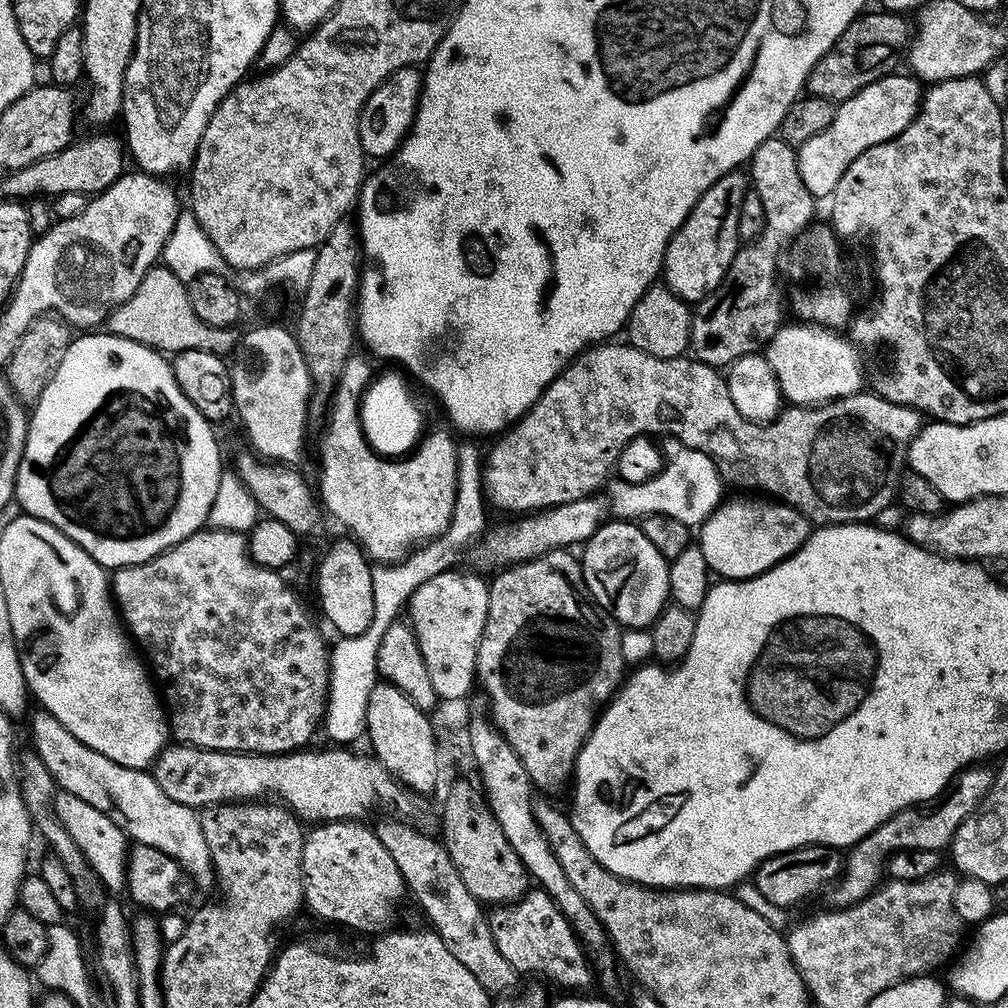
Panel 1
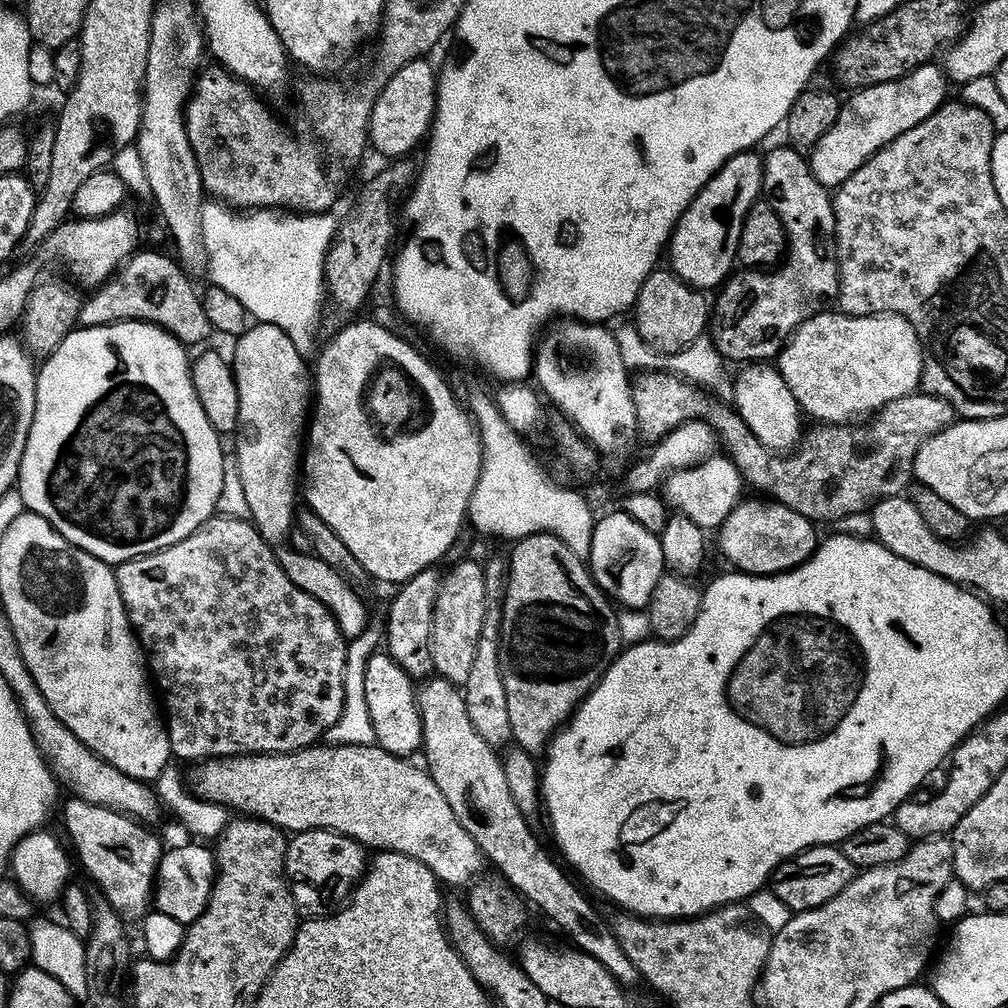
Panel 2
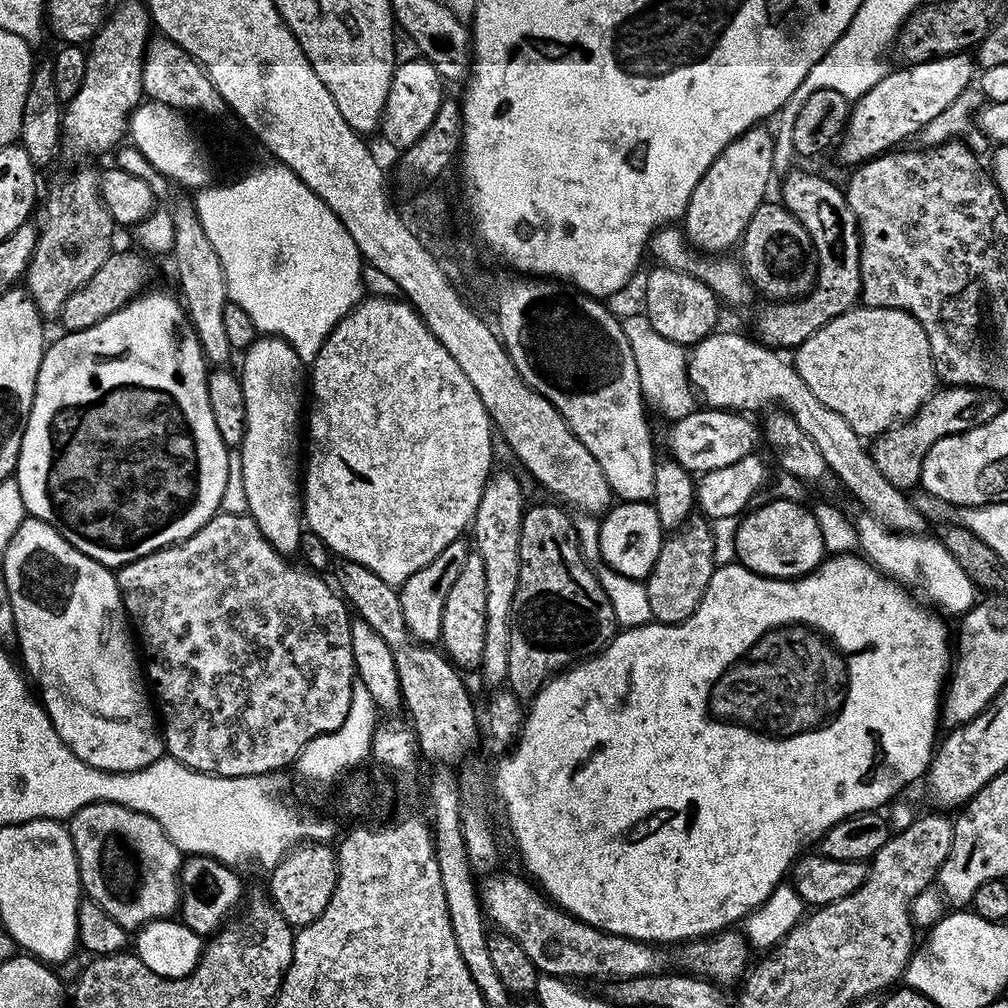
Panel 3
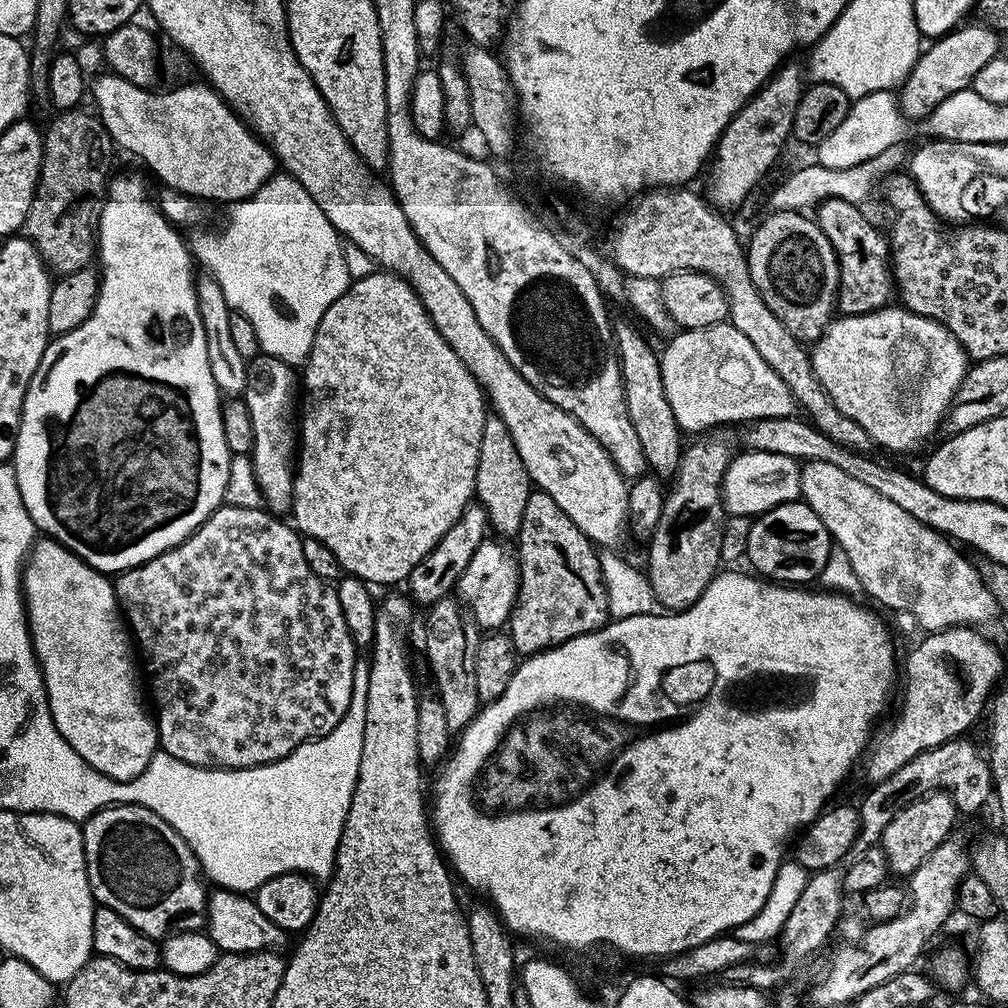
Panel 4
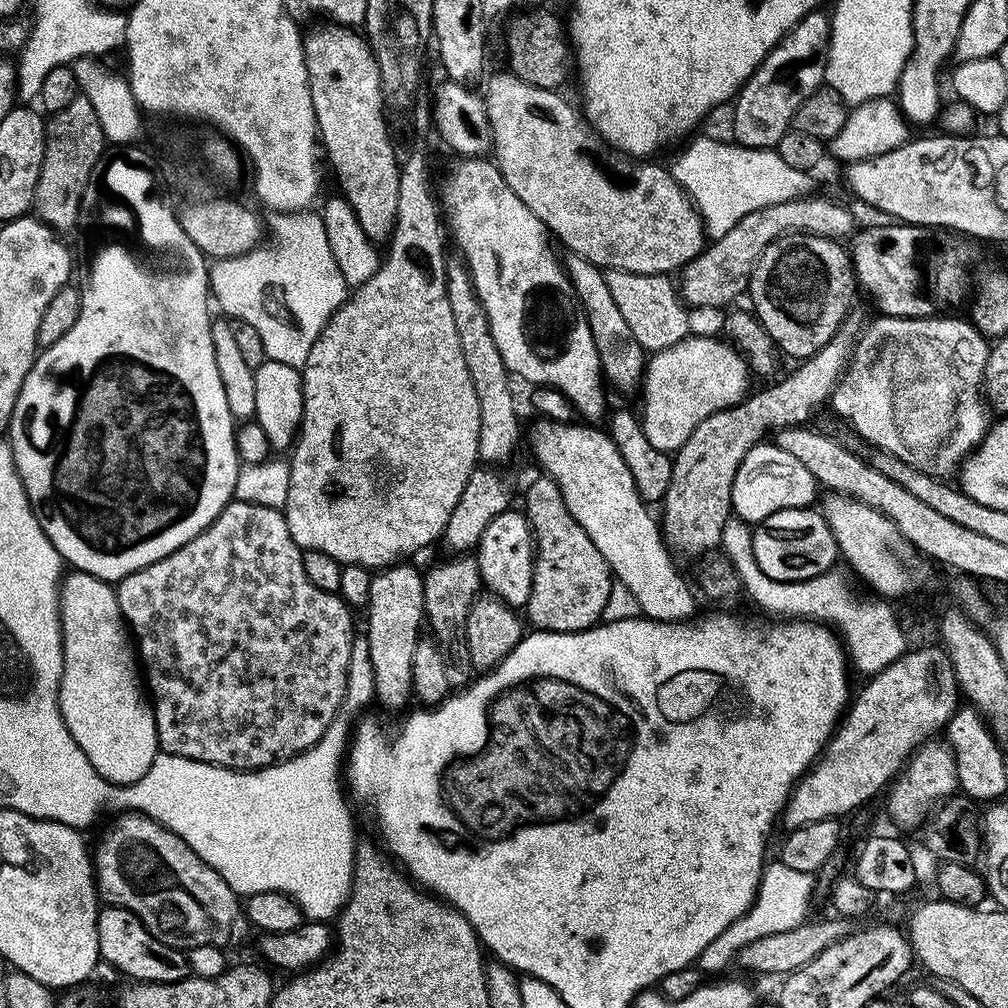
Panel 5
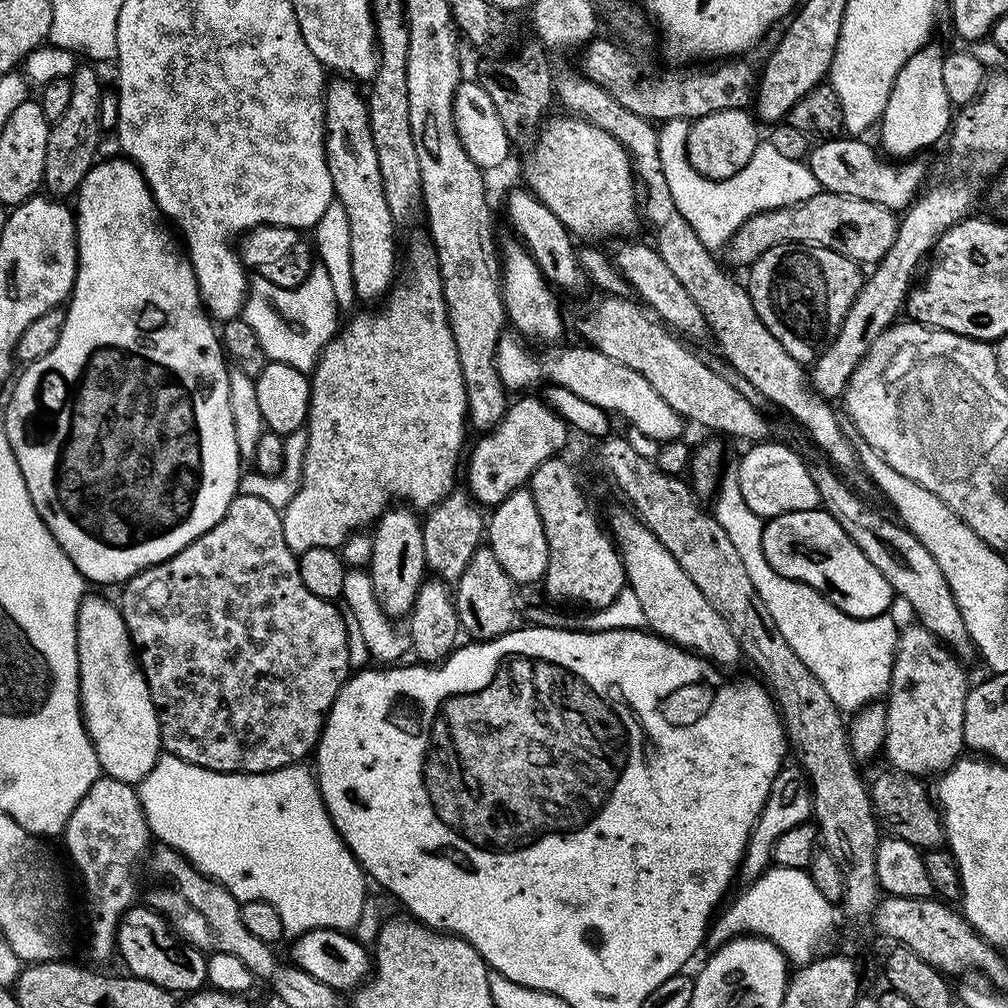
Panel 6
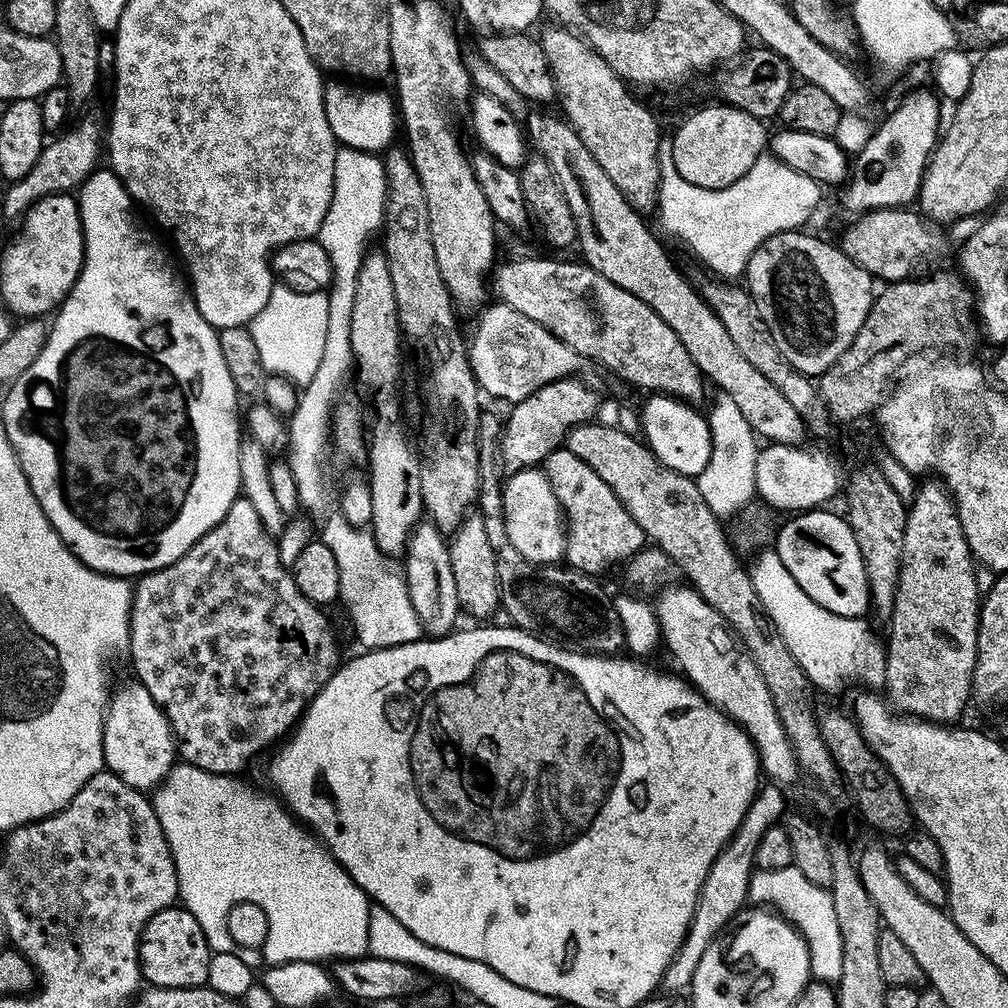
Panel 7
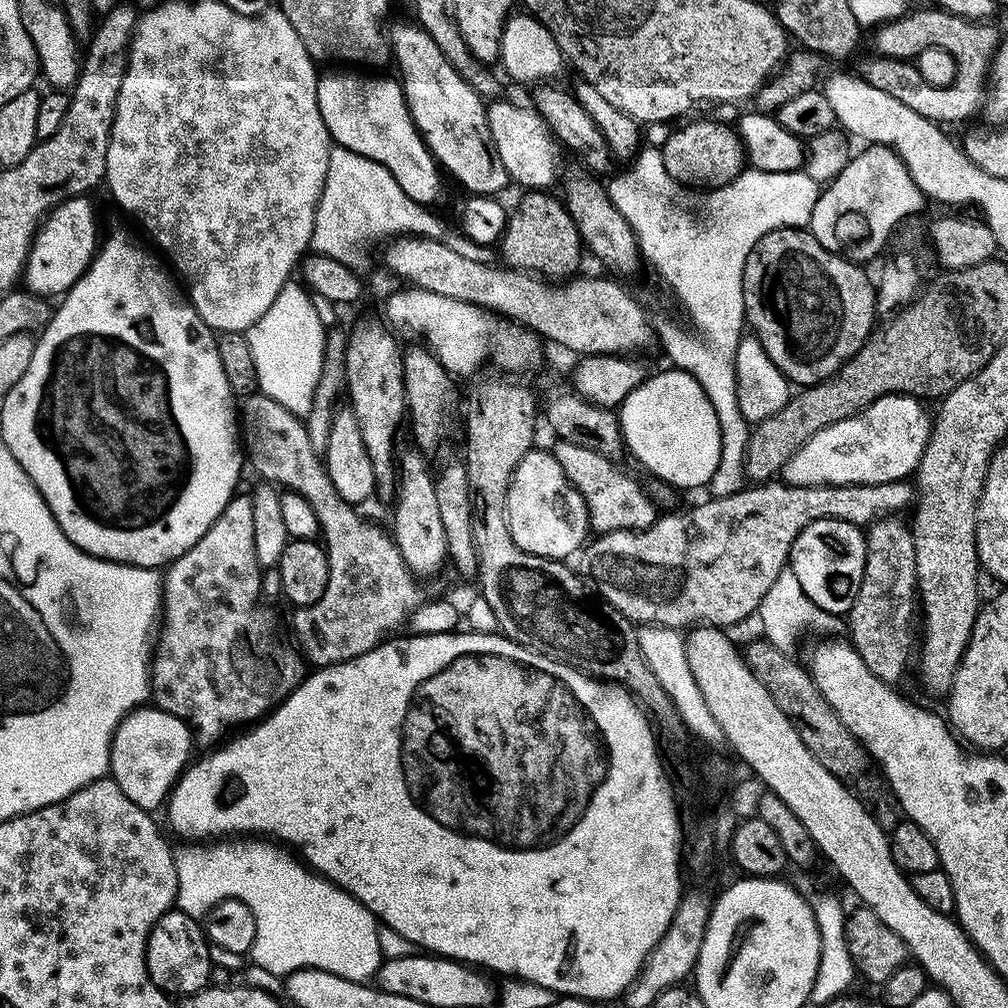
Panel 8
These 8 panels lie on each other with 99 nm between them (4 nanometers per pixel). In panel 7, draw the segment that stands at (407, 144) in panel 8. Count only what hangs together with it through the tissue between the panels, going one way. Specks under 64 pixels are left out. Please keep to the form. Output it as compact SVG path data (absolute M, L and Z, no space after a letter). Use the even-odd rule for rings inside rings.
M329 83L324 89L324 109L326 110L327 122L330 124L333 137L345 147L356 148L360 151L382 152L385 151L395 140L394 134L398 132L398 112L395 99L382 90L374 90L372 86L350 86L348 84Z

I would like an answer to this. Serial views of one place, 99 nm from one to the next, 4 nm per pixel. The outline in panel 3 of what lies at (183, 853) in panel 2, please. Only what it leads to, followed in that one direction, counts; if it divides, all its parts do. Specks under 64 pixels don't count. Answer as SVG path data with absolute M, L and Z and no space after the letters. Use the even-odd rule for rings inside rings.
M189 855L181 863L178 916L192 932L193 937L215 936L224 927L229 917L241 907L246 891L244 892L244 884L236 872L239 871L233 870L229 865L223 864L221 860L216 860L212 856Z

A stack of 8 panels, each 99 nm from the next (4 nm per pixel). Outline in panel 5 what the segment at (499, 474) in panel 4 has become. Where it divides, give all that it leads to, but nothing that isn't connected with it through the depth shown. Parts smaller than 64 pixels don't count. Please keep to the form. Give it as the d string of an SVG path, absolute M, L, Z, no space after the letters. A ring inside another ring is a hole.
M460 258L449 259L445 270L445 286L450 298L450 314L454 314L454 327L458 329L458 342L462 342L462 354L466 358L466 370L470 370L470 382L474 382L474 395L478 397L478 457L485 465L504 466L516 452L520 436L520 416L516 413L516 396L512 393L512 380L498 346L494 346L494 334L490 334L490 322L486 310L472 285L468 268Z

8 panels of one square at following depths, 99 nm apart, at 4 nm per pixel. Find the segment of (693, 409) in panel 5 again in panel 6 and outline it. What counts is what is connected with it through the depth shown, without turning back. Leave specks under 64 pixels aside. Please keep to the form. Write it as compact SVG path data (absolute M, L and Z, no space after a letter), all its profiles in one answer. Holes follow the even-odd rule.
M505 334L500 337L496 351L498 374L504 387L513 393L523 393L531 389L528 388L531 384L536 384L539 380L548 380L544 382L578 394L578 398L598 406L603 412L609 414L617 412L626 423L633 424L648 440L676 442L683 437L680 435L686 427L684 417L679 416L670 406L666 406L660 395L650 386L650 382L646 382L642 374L630 370L630 366L622 366L614 362L614 358L606 358L606 354L591 346L583 346L584 348L552 346L549 347L552 348L549 352L535 356L534 353L524 349L523 343L525 344L525 341L519 335Z

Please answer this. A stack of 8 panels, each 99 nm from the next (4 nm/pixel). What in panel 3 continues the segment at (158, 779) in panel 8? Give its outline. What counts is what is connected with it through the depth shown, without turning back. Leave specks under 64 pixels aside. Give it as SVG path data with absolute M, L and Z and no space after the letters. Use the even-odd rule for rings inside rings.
M26 518L20 523L14 538L10 538L10 542L3 548L2 556L4 556L2 570L6 574L6 590L10 590L10 606L14 606L16 644L18 649L20 648L21 656L19 656L19 659L22 661L23 671L31 677L34 684L34 679L36 679L37 685L35 684L35 687L38 689L39 699L48 712L48 717L51 718L52 724L56 727L56 732L62 738L64 745L74 754L78 754L78 758L82 758L82 762L107 772L137 772L139 768L150 766L155 760L160 759L166 752L162 728L158 723L158 716L154 711L149 689L146 687L142 660L138 655L133 633L130 631L130 621L124 611L124 604L120 600L120 591L116 585L113 569L107 568L107 566L100 564L86 554L82 554L82 550L70 546L70 542L66 542L66 538L62 538L58 529L35 518Z

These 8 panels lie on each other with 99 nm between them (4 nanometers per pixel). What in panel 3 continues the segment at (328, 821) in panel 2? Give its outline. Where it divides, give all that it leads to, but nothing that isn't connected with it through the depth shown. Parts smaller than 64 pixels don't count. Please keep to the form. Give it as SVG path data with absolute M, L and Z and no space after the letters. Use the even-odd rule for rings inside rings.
M497 870L491 875L485 875L479 881L478 891L487 919L491 923L493 920L500 927L497 929L503 935L514 938L514 942L518 942L518 946L522 946L526 958L530 958L530 962L534 962L537 972L546 976L559 976L561 978L582 976L594 980L605 979L604 981L607 981L611 978L613 981L618 981L629 980L635 976L661 976L663 972L669 971L668 956L664 953L667 951L664 951L661 947L651 942L636 940L632 936L604 932L600 928L583 924L581 920L569 915L563 908L545 899L523 875L520 876L515 876L512 872Z

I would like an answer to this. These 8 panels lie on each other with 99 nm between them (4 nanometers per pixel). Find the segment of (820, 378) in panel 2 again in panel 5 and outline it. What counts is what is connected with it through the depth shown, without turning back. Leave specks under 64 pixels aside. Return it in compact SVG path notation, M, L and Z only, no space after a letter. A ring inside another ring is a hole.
M877 315L856 343L855 353L830 401L830 408L849 420L857 434L872 443L873 449L894 454L894 458L902 458L914 470L939 478L948 478L951 472L953 475L973 448L984 441L990 427L990 408L982 399L989 341L967 319L955 320L952 316L955 315L922 318Z

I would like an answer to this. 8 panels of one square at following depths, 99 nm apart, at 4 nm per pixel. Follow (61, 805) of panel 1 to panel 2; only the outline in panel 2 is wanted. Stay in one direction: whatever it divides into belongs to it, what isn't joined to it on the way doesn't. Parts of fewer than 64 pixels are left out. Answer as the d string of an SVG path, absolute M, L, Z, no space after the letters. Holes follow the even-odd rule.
M68 798L68 801L65 802L64 804L64 828L66 831L68 831L68 836L70 839L72 839L72 848L71 848L71 851L74 853L74 856L75 856L75 852L76 851L76 856L78 859L80 859L80 864L82 867L84 867L84 872L86 875L89 876L90 879L93 880L94 883L97 884L98 887L100 887L100 892L99 892L99 895L101 897L103 897L103 899L107 900L109 906L111 908L114 909L114 911L116 911L116 913L119 914L120 916L120 919L125 921L125 922L131 922L131 920L136 920L136 921L139 921L141 919L141 917L143 917L145 915L145 913L147 913L149 911L149 908L150 908L150 905L153 903L153 900L154 900L154 885L156 883L156 867L158 865L160 865L160 857L162 855L162 847L160 848L160 840L158 837L155 836L154 833L152 833L153 829L151 827L149 827L149 825L131 817L131 816L128 816L127 814L125 814L125 812L119 812L118 810L114 810L113 808L107 808L106 806L98 806L97 804L95 804L94 802L86 802L85 800L78 800L78 799L75 799L75 798Z

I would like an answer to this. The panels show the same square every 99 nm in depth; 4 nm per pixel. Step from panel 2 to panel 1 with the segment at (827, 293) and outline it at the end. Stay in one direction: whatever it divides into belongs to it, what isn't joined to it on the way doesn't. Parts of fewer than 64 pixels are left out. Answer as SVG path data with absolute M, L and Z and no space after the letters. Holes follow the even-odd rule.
M779 135L772 136L754 150L750 161L750 188L762 198L764 229L762 234L738 249L720 285L699 301L692 313L691 351L695 359L717 370L732 365L738 358L767 349L774 334L785 323L786 304L780 301L776 264L778 268L785 249L813 223L815 216L812 215L818 204L817 197L806 190L802 174L798 174L796 153L797 149L791 148Z

